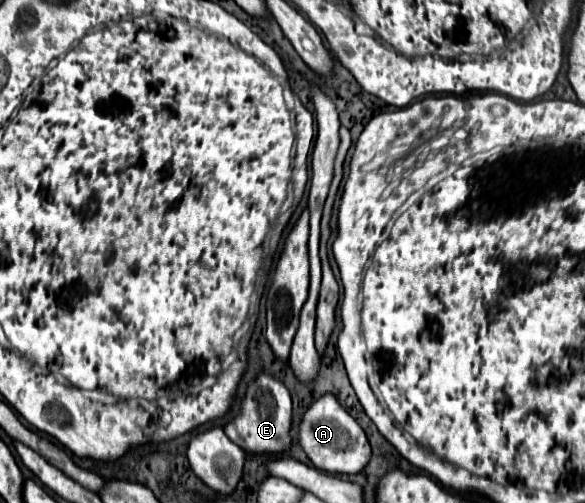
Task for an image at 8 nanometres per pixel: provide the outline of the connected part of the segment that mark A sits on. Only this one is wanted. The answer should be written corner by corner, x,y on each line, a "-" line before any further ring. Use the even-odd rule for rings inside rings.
325,394
309,406
301,420
297,442
307,452
313,466
329,474
359,474
371,460
371,444
363,428
343,410
333,394

